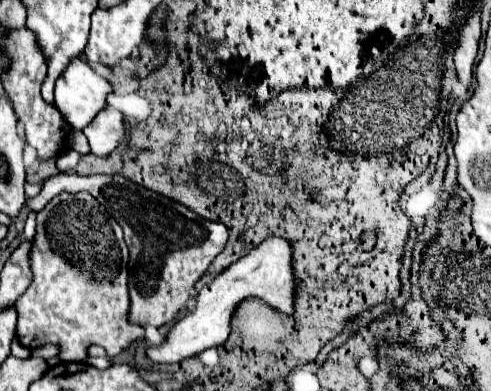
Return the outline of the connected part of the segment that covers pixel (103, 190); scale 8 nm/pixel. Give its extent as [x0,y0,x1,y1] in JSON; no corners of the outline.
[26,175,228,327]

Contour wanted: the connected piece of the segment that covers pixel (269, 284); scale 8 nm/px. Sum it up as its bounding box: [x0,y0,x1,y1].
[146,235,298,363]

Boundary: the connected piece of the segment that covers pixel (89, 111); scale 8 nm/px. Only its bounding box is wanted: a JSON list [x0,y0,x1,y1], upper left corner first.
[54,59,112,129]

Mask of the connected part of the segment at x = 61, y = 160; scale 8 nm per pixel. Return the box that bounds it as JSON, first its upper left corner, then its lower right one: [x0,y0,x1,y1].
[56,149,80,173]

